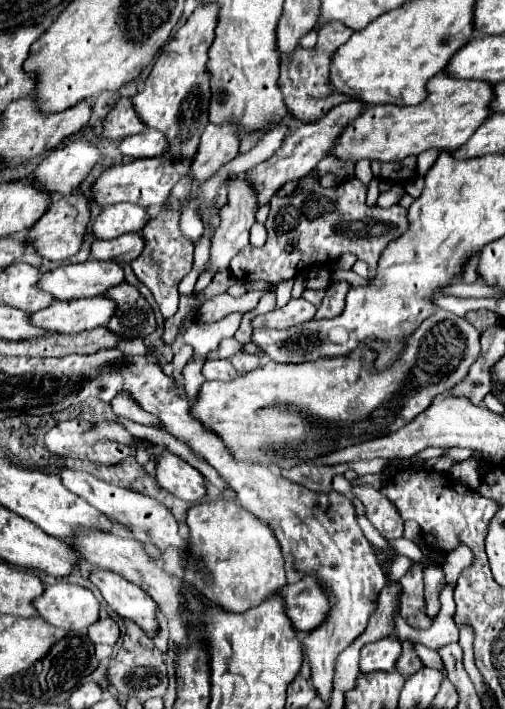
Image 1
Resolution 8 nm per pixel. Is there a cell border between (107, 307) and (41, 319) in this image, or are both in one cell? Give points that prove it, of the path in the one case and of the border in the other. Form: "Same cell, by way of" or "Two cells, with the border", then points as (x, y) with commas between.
Same cell, by way of (74, 319)

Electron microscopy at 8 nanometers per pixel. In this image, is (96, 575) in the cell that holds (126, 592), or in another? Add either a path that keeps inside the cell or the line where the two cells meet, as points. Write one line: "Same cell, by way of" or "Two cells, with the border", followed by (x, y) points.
Same cell, by way of (107, 578)

